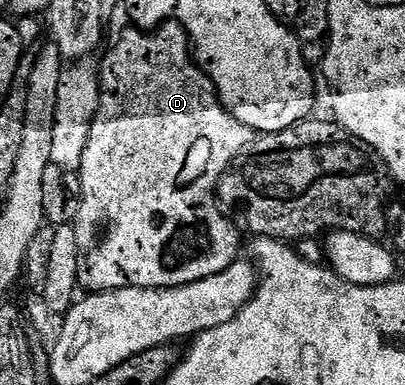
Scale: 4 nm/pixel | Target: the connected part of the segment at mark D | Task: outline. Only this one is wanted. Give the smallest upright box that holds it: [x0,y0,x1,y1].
[75,21,255,293]

